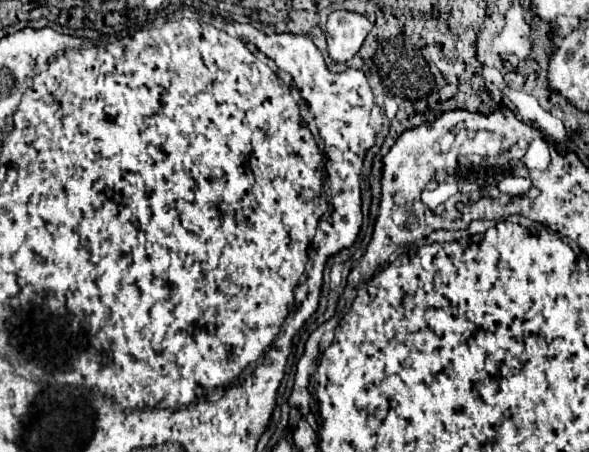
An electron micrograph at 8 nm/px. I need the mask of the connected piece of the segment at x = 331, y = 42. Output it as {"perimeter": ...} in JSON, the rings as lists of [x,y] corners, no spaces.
{"perimeter":[[[336,10],[328,16],[326,38],[328,38],[328,54],[334,62],[348,62],[354,58],[370,32],[370,22],[366,16],[356,12]]]}

